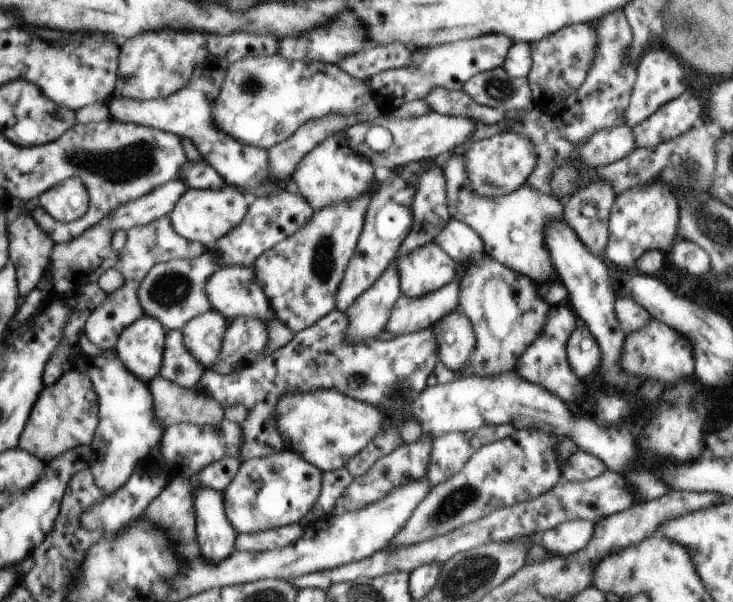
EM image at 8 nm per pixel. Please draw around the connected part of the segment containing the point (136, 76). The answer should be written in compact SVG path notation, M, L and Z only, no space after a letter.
M160 30L140 34L122 44L122 64L120 80L116 83L114 97L160 99L182 91L193 78L195 69L206 61L210 53L206 46L206 36L197 30Z

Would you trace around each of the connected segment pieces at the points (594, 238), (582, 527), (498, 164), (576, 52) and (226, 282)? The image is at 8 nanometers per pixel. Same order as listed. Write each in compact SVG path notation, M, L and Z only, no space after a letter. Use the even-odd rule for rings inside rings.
M592 181L572 193L562 204L565 222L594 255L602 257L608 248L609 218L612 216L617 196L614 186L608 181Z
M573 519L540 533L538 540L548 555L570 555L589 545L592 530L592 522Z
M508 130L486 139L470 142L464 156L473 189L478 195L485 197L503 196L521 189L538 166L534 142L526 135Z
M572 24L541 41L530 42L529 48L532 65L526 78L533 101L544 102L544 96L568 98L584 85L593 59L597 56L597 32L590 24Z
M223 266L205 286L211 308L216 310L228 322L237 317L246 316L262 321L272 321L277 318L268 301L263 287L258 283L254 268Z

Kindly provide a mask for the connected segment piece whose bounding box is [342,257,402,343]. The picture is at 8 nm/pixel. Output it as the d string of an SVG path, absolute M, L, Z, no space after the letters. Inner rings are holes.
M397 260L366 290L346 312L349 317L348 333L342 334L347 341L357 343L366 339L375 339L377 334L385 330L396 300L401 296L399 289L399 273Z

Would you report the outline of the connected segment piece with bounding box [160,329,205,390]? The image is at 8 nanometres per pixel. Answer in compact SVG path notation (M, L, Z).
M168 330L165 342L164 365L160 376L175 383L179 388L192 390L200 381L205 368L189 354L182 331Z

